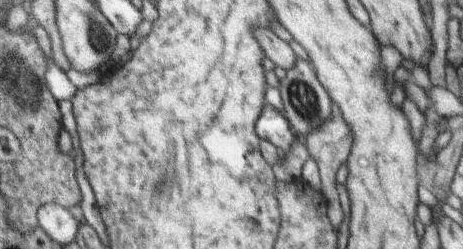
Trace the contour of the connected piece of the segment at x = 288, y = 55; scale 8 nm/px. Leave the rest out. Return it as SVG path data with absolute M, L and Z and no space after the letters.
M258 27L255 34L265 51L265 56L276 64L276 67L288 70L295 65L297 56L292 50L292 46L282 40L274 30L269 27Z

